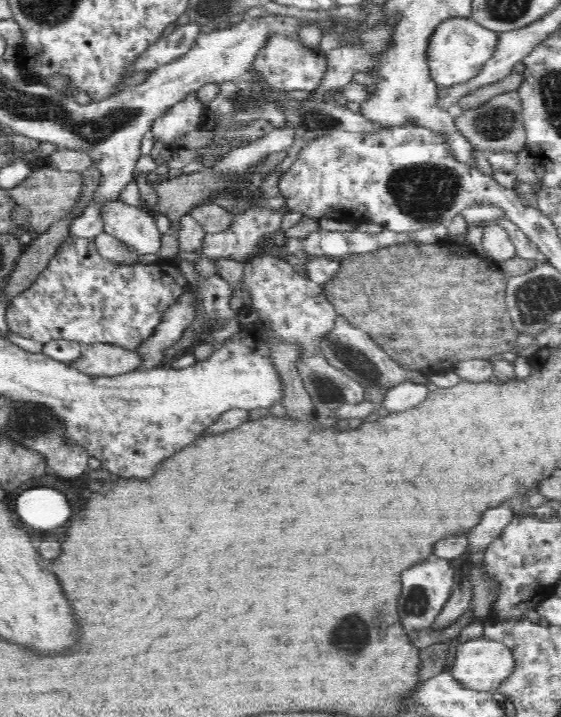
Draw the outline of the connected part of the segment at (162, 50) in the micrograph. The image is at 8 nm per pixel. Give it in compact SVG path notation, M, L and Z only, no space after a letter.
M196 23L178 26L172 34L160 37L150 45L134 62L129 74L134 72L152 72L156 67L162 66L188 52L200 36L200 27Z

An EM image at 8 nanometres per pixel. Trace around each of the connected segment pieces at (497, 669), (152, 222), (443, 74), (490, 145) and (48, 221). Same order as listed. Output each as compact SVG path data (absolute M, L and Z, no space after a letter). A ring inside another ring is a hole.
M482 636L460 643L456 647L454 664L448 668L448 671L459 683L470 690L494 692L499 684L510 676L514 667L515 660L510 648L501 642Z
M120 200L102 204L100 208L104 231L122 241L138 255L157 253L161 236L156 227L156 217L148 207L134 207Z
M472 17L445 20L430 37L427 48L427 65L432 80L440 88L445 88L474 78L492 58L498 39L498 33L477 24Z
M517 90L498 94L480 106L462 111L460 116L455 118L455 127L478 151L518 153L526 146L527 142L522 107Z
M49 165L34 167L34 170L18 185L8 190L16 206L30 210L28 223L36 233L46 233L52 224L70 216L82 194L83 175L77 171L62 172Z

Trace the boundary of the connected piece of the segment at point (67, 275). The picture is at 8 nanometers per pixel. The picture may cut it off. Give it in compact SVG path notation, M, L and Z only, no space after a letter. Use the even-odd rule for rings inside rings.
M68 239L34 284L30 284L30 288L6 308L5 320L10 332L40 343L66 339L87 345L117 344L135 350L143 340L153 335L165 310L180 300L187 283L180 269L169 265L166 260L152 264L115 264L99 254L94 239Z

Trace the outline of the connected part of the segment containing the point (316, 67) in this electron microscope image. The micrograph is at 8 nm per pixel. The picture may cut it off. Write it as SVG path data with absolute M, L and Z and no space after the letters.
M272 36L266 46L258 52L252 68L247 76L258 77L277 90L314 90L321 83L321 78L327 71L326 52L320 47L310 49L304 47L299 38L287 36Z

